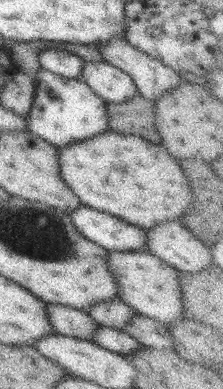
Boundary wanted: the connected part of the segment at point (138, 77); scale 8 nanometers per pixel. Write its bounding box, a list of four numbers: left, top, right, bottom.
[95,38,182,101]

